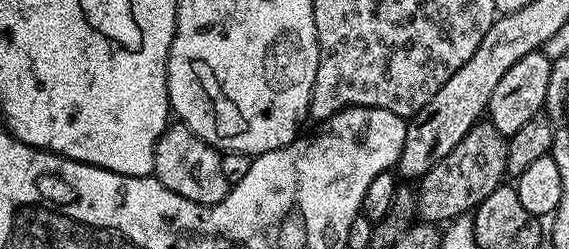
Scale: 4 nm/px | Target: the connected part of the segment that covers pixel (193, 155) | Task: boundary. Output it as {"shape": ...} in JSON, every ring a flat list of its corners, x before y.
{"shape":[[179,123,169,124,156,144,154,176,170,191,190,199,194,203,213,205,226,196,230,188,226,175,222,175,221,150,208,145,194,131]]}

